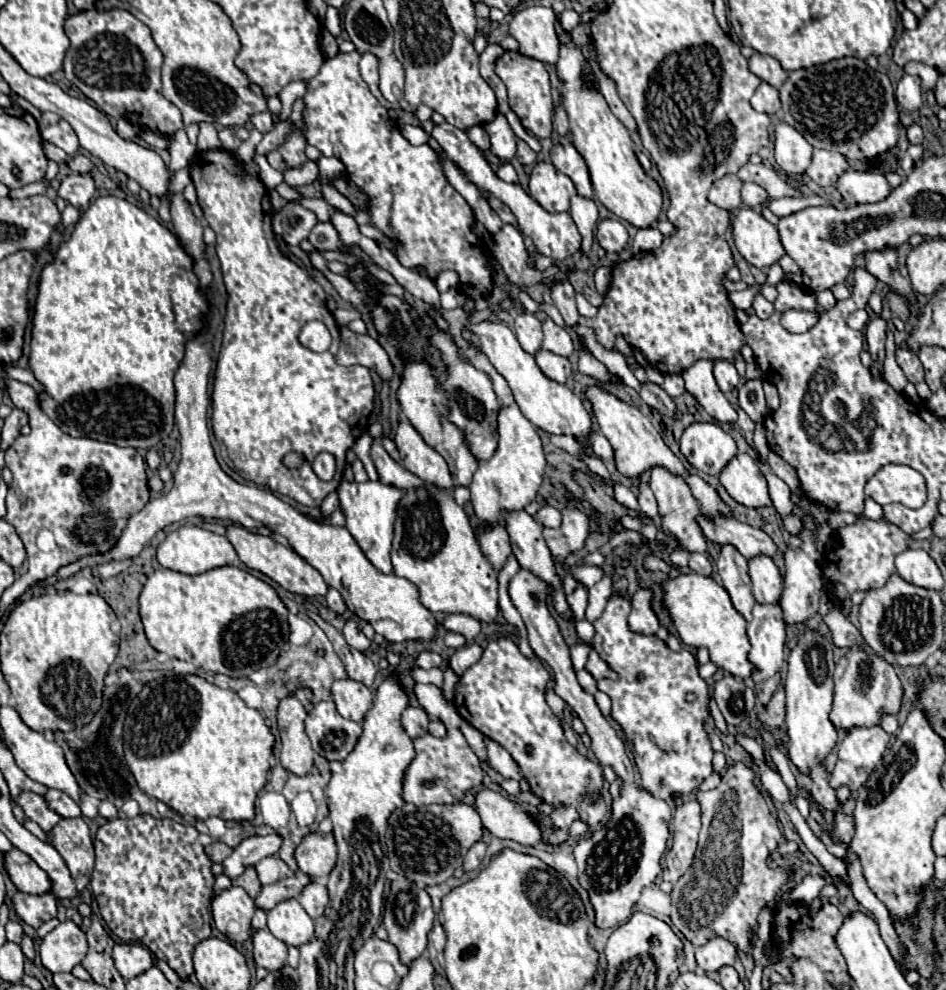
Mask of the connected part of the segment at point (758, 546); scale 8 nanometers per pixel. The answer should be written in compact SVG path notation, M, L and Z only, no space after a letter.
M699 513L695 517L697 525L703 529L703 535L717 545L733 545L745 559L751 559L759 553L773 557L775 555L775 543L767 533L761 529L755 529L751 525L745 525L731 515L715 515L709 517L705 513Z

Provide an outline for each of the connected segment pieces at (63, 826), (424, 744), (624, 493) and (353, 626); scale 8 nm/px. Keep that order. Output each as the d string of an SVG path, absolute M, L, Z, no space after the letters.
M81 817L61 819L59 827L47 833L47 837L49 843L59 851L59 855L67 863L79 891L83 891L89 885L93 863L95 863L89 827Z
M415 687L415 697L419 705L427 713L435 713L447 727L447 737L437 739L433 735L423 735L413 741L415 745L415 759L409 763L403 779L403 799L407 803L413 803L417 807L431 805L431 803L455 803L463 797L463 793L475 785L481 783L483 771L479 767L479 759L465 741L465 737L459 731L459 725L463 723L461 715L455 707L449 707L443 699L443 693L437 687Z
M615 483L615 485L613 485L613 491L615 491L615 501L617 501L617 503L621 503L621 505L625 505L627 509L633 509L633 511L639 509L639 503L637 503L637 499L635 499L635 495L633 495L631 489L627 489L625 485Z
M347 621L347 623L345 623L345 627L343 627L343 637L345 637L345 641L347 641L353 649L357 649L357 651L361 651L361 653L365 653L365 651L371 647L371 641L359 631L357 623L353 623L353 621Z

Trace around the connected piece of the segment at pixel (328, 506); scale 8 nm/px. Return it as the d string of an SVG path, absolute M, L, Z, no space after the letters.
M331 493L331 495L327 495L327 499L321 503L321 517L325 519L325 517L329 517L335 509L339 507L339 499L337 499L337 493Z

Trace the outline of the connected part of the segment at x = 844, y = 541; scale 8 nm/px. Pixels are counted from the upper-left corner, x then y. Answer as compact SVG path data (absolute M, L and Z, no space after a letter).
M859 517L853 525L847 525L839 529L839 543L835 547L835 561L839 567L839 575L831 577L833 583L833 595L843 601L853 591L869 591L875 587L881 587L893 573L895 563L893 559L909 547L909 537L899 527L887 521L869 521Z

